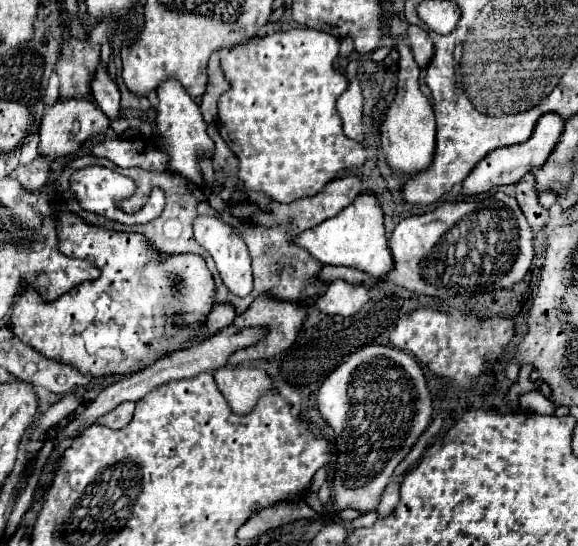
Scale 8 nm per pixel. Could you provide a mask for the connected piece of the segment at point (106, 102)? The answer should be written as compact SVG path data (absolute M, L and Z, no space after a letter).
M98 66L96 76L92 80L92 94L94 94L96 104L104 110L104 114L110 120L120 120L122 118L118 86L112 82L112 78L106 72L106 68L102 68L102 66Z

